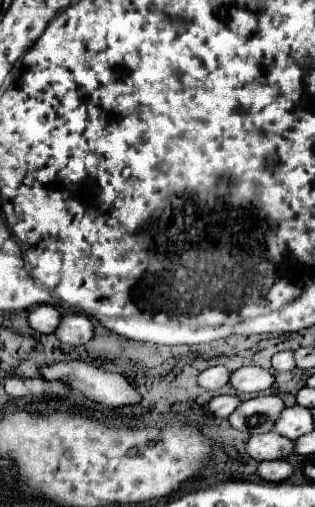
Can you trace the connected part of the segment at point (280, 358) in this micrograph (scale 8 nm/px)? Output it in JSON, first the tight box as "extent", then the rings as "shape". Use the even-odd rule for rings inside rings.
{"extent":[271,351,295,371],"shape":[[[281,351],[277,355],[273,355],[273,361],[271,361],[273,369],[275,371],[293,371],[295,369],[295,361],[293,361],[293,353],[291,351]]]}

